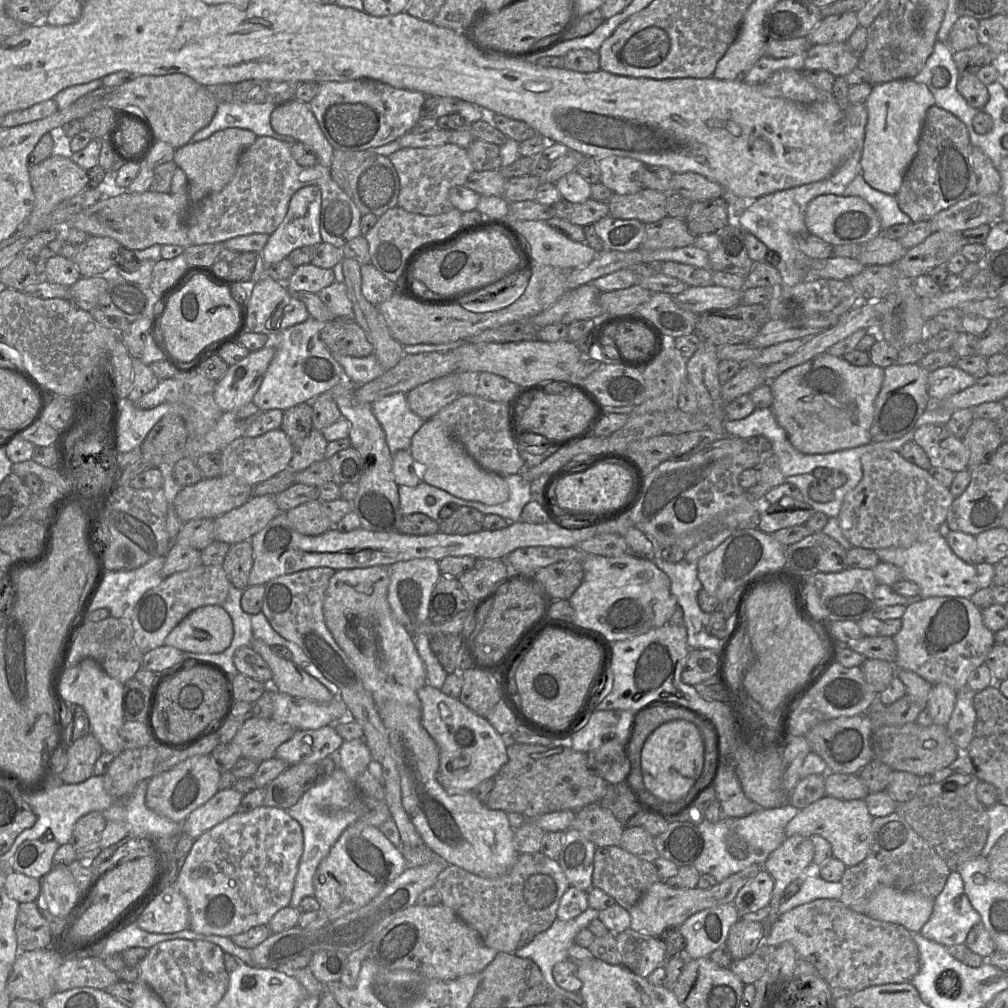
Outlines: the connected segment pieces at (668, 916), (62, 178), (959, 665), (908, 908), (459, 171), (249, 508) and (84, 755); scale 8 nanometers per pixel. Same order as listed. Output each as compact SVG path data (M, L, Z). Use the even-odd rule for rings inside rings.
M751 865L743 871L729 876L710 889L673 889L664 881L654 883L642 895L639 901L629 910L631 917L630 929L658 937L666 928L678 928L693 914L708 908L724 904L732 904L739 890L753 880L763 870L762 865Z
M52 155L42 163L30 170L30 182L34 194L34 207L30 216L20 226L21 234L34 238L44 228L41 220L50 215L54 209L63 201L66 201L89 187L87 172L74 163L69 157L63 155Z
M925 597L906 606L902 616L902 627L893 637L897 647L895 667L910 670L932 685L945 684L959 692L967 688L971 673L982 665L991 648L996 644L994 632L983 623L982 611L964 597Z
M880 885L870 895L866 914L871 918L904 926L911 933L919 933L929 920L934 898Z
M452 143L436 147L401 148L388 156L388 158L394 165L400 180L397 207L410 213L424 216L439 215L450 211L453 208L449 199L450 190L457 186L464 186L468 177L475 171L467 149Z
M275 495L252 496L247 502L214 519L215 540L234 545L250 539L280 512Z
M92 733L79 738L66 748L67 762L60 778L65 784L77 784L93 775L96 760L103 752Z

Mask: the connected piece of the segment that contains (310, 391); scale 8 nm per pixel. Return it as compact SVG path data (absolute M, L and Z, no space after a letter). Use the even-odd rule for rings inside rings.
M310 317L305 322L277 334L267 335L276 353L253 398L253 404L262 411L271 409L285 411L298 404L312 401L318 395L330 391L347 380L344 369L320 339L320 331L325 324L326 322Z

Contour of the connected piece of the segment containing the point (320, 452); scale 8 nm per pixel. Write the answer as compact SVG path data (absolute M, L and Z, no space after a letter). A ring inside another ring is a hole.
M312 429L301 444L294 444L293 456L289 467L296 472L300 472L310 465L326 459L325 451L327 445L328 441L321 432Z

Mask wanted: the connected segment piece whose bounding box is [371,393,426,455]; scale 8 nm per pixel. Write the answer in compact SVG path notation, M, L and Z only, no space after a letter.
M405 393L384 396L371 404L379 421L390 452L394 455L410 450L411 440L426 420L415 414L409 407Z

